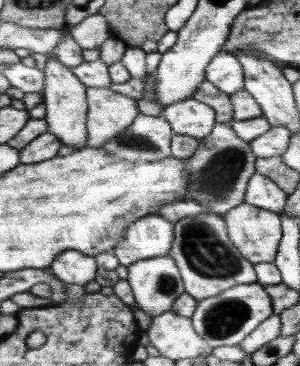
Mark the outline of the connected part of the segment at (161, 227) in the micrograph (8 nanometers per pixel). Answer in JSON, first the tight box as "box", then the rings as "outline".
{"box":[115,214,176,267],"outline":[[[156,214],[140,219],[129,229],[129,234],[124,235],[123,242],[115,250],[117,258],[126,267],[133,266],[136,262],[142,260],[160,258],[169,255],[173,247],[173,241],[176,238],[176,225],[173,221],[166,220],[166,217]]]}

